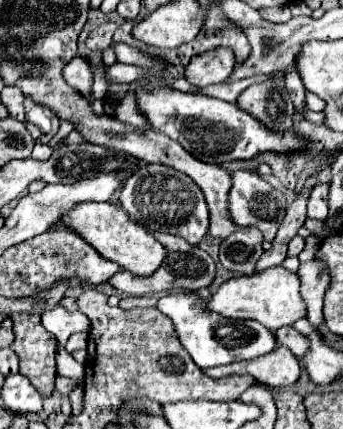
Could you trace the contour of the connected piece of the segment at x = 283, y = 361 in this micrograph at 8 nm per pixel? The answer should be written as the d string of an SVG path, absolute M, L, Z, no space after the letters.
M276 347L272 353L250 361L234 361L224 367L204 369L208 377L228 377L228 375L250 375L254 381L268 387L288 387L300 377L298 359L286 349Z

